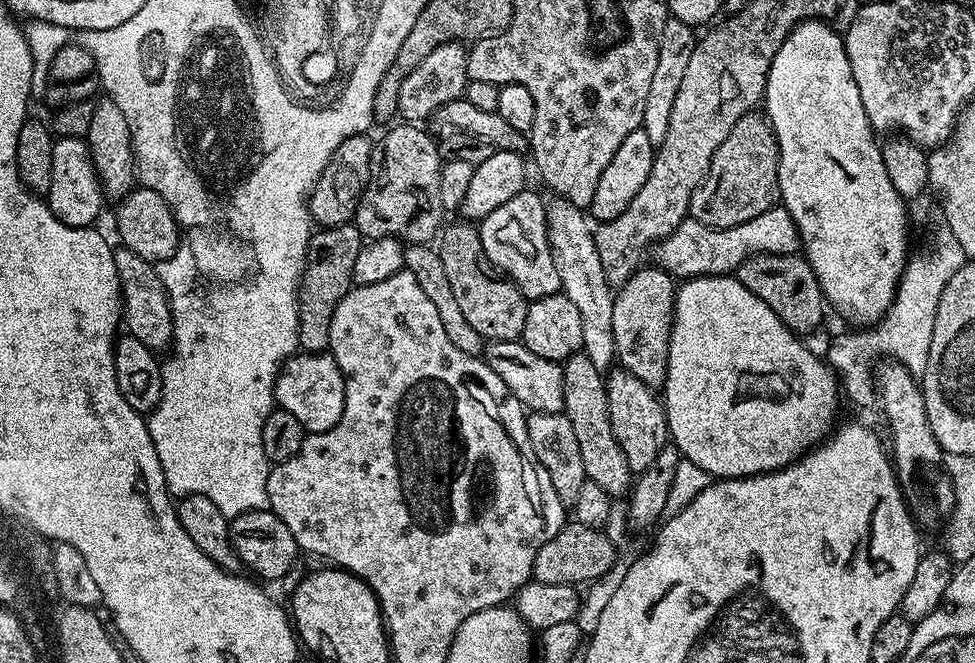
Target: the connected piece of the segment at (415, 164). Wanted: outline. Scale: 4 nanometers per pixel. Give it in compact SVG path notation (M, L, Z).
M400 122L400 125L397 128L389 127L381 140L378 140L378 143L373 147L372 150L372 173L370 174L370 178L368 179L368 185L366 186L366 190L362 194L362 198L358 202L358 210L356 211L356 215L354 217L354 223L356 228L359 230L361 237L365 241L369 240L381 240L382 238L386 238L387 236L394 236L397 238L403 238L407 241L408 244L428 244L431 241L431 236L435 237L437 233L441 231L442 223L440 224L440 219L446 216L444 211L444 207L442 206L442 193L441 193L441 183L442 178L440 177L440 166L442 163L442 157L440 154L440 150L437 144L437 141L434 139L431 140L430 137L427 136L426 133L423 132L423 127L417 126L412 122Z

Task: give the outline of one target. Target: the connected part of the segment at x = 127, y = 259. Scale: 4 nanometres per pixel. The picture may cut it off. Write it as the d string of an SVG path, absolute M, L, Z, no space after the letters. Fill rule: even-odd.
M123 246L115 249L114 257L120 279L123 327L147 348L167 349L172 342L172 311L168 305L168 294L160 281L159 271L149 261L138 258L138 254Z

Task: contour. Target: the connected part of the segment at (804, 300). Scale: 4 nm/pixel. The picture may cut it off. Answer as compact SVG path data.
M788 253L751 256L736 268L734 275L742 282L742 286L746 286L746 290L750 290L750 294L758 294L758 298L762 298L762 302L766 302L766 306L770 306L778 318L782 318L791 332L812 332L823 322L824 308L826 312L824 292L803 255Z

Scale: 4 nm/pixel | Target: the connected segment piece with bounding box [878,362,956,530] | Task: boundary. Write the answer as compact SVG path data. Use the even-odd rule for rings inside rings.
M881 363L878 368L878 404L884 407L888 432L892 435L890 456L896 469L896 480L900 483L900 493L904 495L904 502L916 521L917 529L943 529L952 519L956 499L952 480L946 471L946 454L938 446L938 438L934 438L934 430L930 430L930 422L926 418L923 387L917 377L900 363Z

